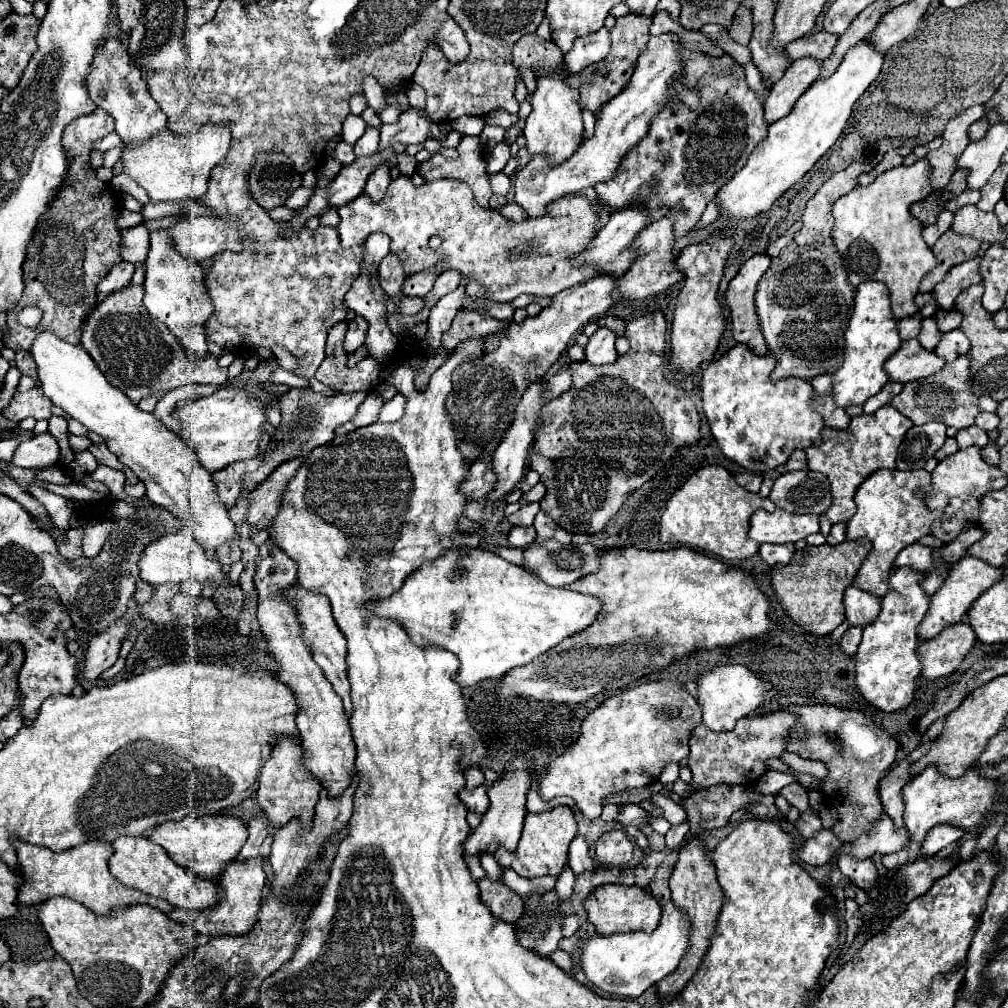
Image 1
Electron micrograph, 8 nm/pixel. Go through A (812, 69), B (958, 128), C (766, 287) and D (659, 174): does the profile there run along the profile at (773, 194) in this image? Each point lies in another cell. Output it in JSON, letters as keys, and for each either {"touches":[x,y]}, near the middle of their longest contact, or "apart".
{"A":{"touches":[794,103]},"B":"apart","C":"apart","D":{"touches":[745,162]}}

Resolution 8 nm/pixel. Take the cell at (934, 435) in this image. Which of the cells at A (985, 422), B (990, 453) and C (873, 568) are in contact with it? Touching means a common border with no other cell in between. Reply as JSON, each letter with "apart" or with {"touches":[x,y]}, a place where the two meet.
{"A":"apart","B":"apart","C":{"touches":[909,469]}}

